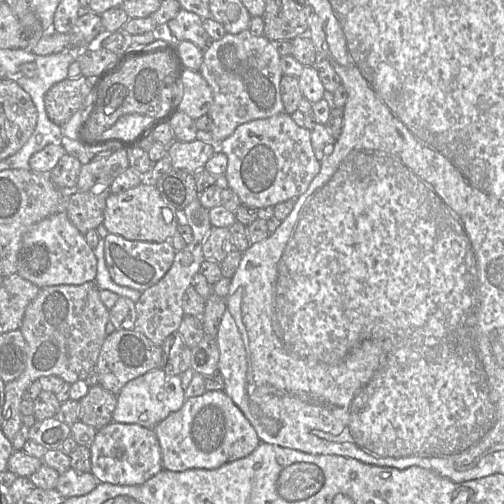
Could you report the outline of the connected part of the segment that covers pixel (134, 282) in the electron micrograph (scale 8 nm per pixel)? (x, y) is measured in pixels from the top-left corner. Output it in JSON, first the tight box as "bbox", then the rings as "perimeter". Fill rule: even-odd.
{"bbox":[104,233,176,293],"perimeter":[[[109,233],[104,239],[104,254],[112,280],[120,286],[129,287],[142,293],[163,278],[173,264],[176,251],[170,241],[162,243],[131,241]]]}

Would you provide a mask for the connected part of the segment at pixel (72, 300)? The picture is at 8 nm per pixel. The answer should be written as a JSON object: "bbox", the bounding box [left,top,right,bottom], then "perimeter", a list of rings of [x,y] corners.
{"bbox":[2,282,109,442],"perimeter":[[[95,282],[44,287],[27,306],[20,327],[27,343],[25,370],[17,379],[5,383],[4,388],[2,430],[11,442],[22,426],[20,404],[23,394],[33,381],[55,375],[72,384],[84,380],[95,369],[109,322],[109,310],[100,300],[99,291]]]}

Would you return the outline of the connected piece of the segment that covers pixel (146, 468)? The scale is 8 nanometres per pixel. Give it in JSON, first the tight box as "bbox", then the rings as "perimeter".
{"bbox":[89,421,163,486],"perimeter":[[[112,421],[97,430],[89,449],[90,472],[99,482],[128,486],[141,485],[163,469],[161,448],[153,428]]]}

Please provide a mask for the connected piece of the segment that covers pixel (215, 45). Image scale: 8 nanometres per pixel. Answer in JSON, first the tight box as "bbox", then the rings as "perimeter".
{"bbox":[199,30,284,145],"perimeter":[[[250,30],[238,34],[227,33],[222,39],[210,42],[204,50],[202,66],[199,70],[213,91],[213,103],[207,115],[213,122],[213,144],[218,145],[228,138],[236,128],[253,120],[265,119],[284,112],[280,82],[284,75],[281,68],[281,55],[276,45],[265,36],[253,35]]]}

